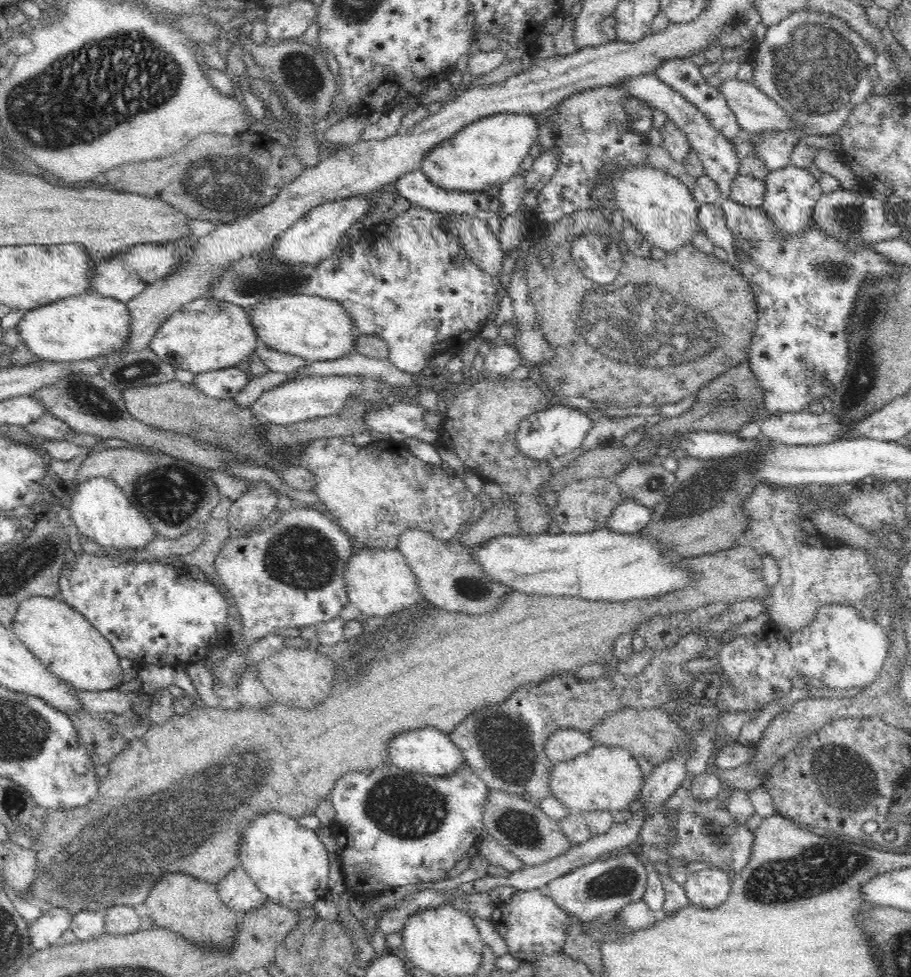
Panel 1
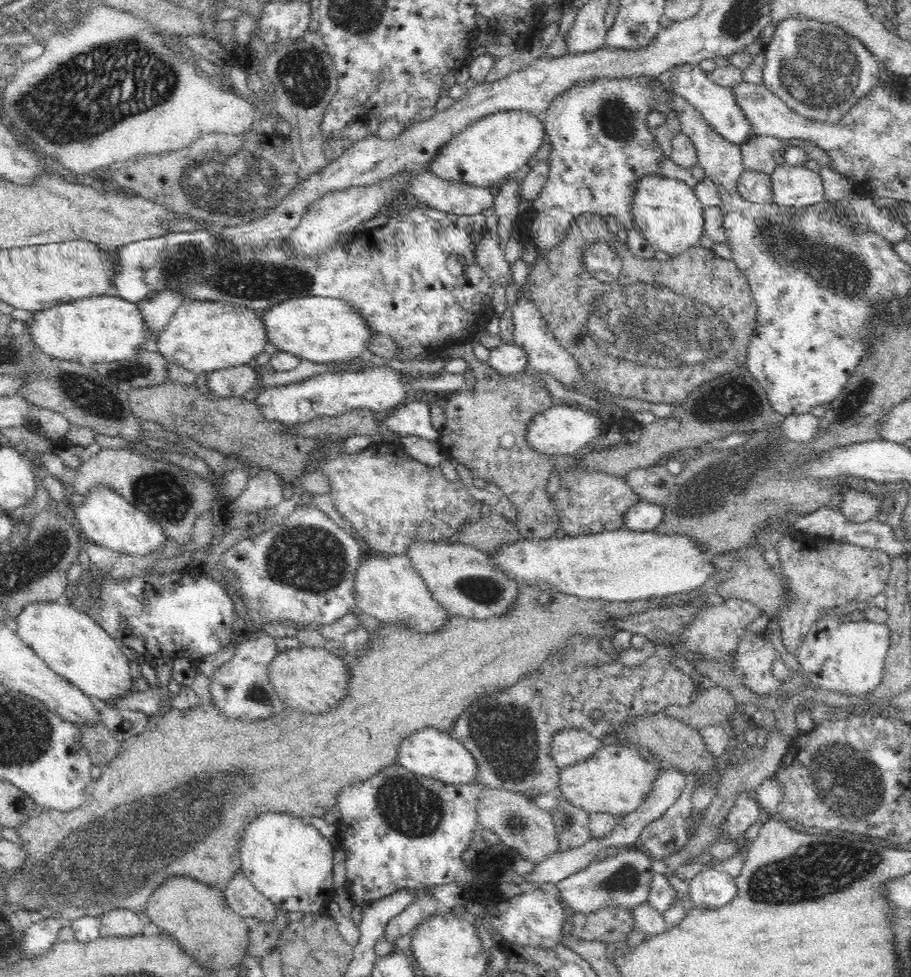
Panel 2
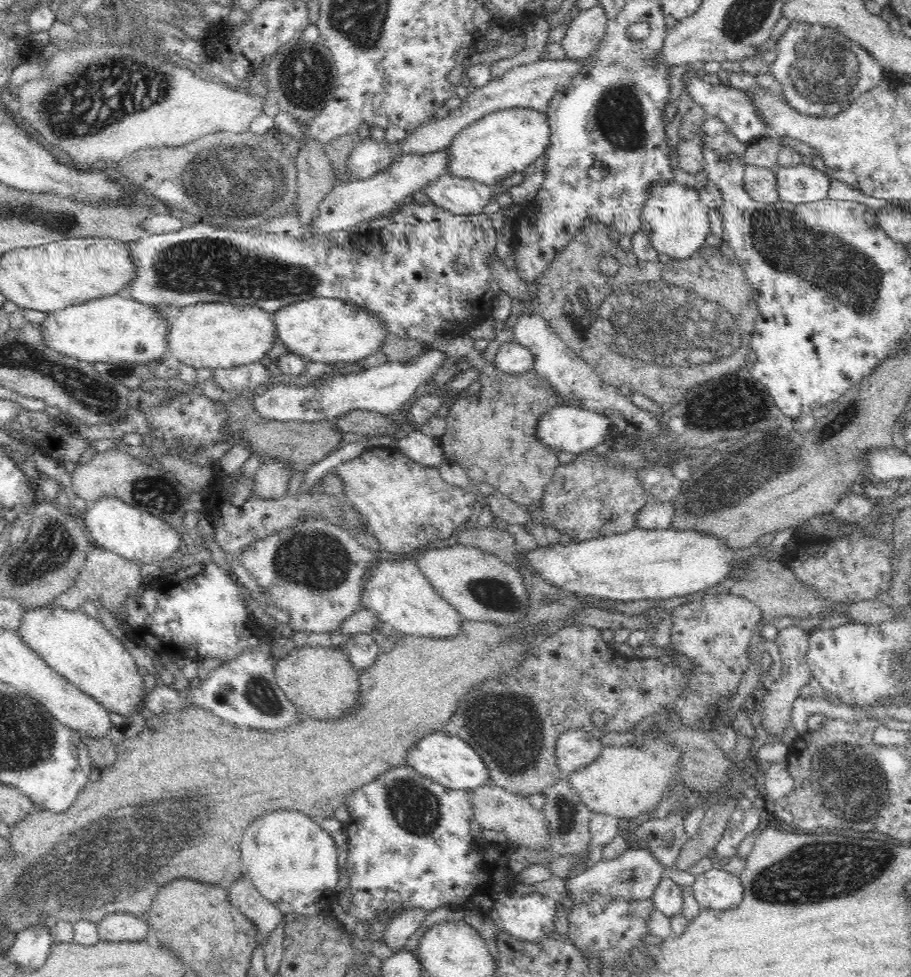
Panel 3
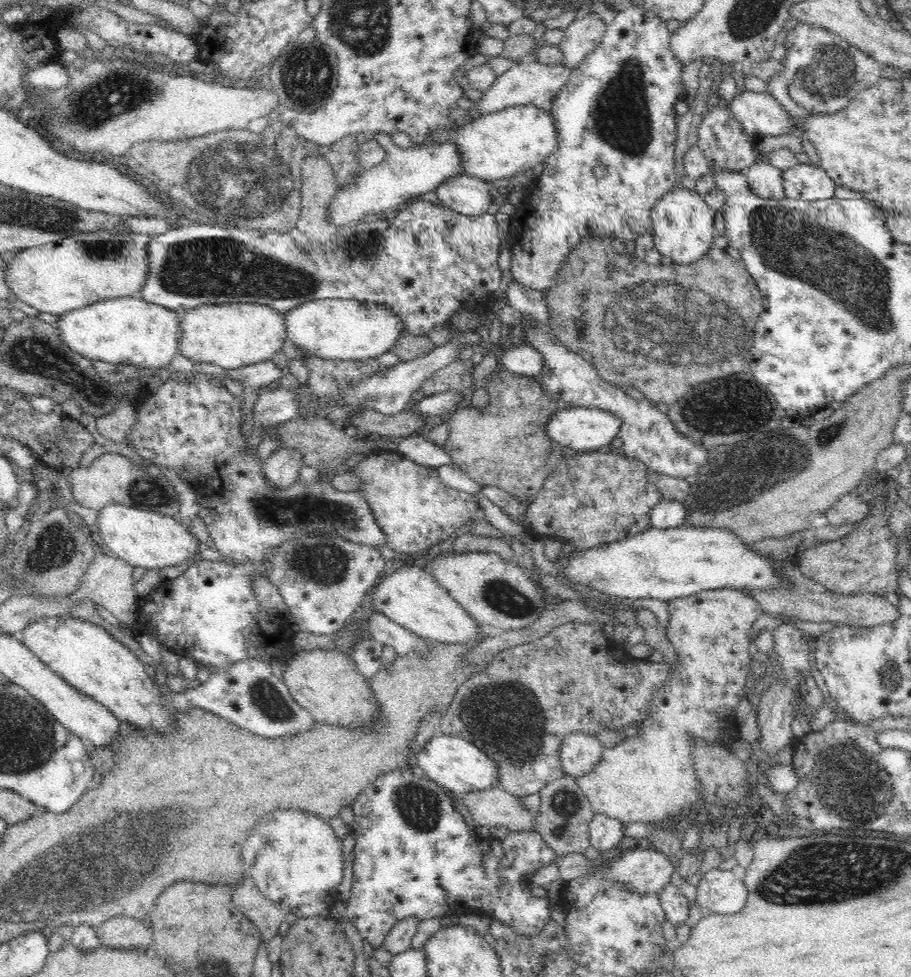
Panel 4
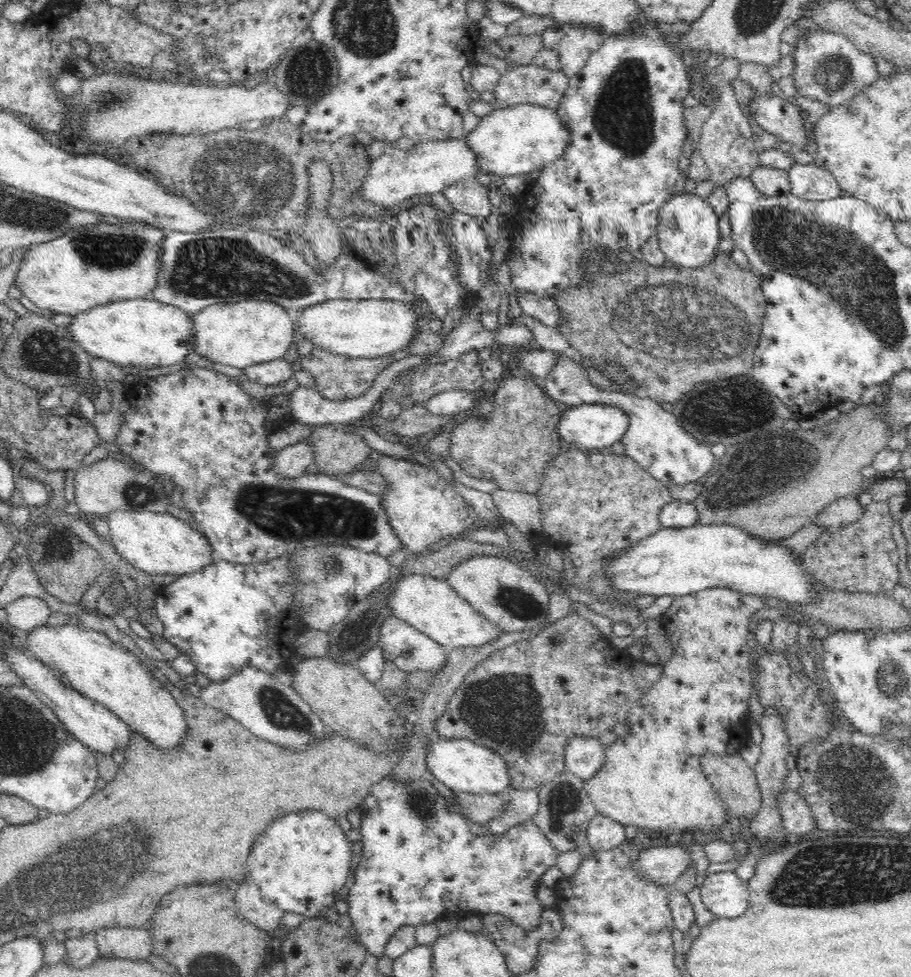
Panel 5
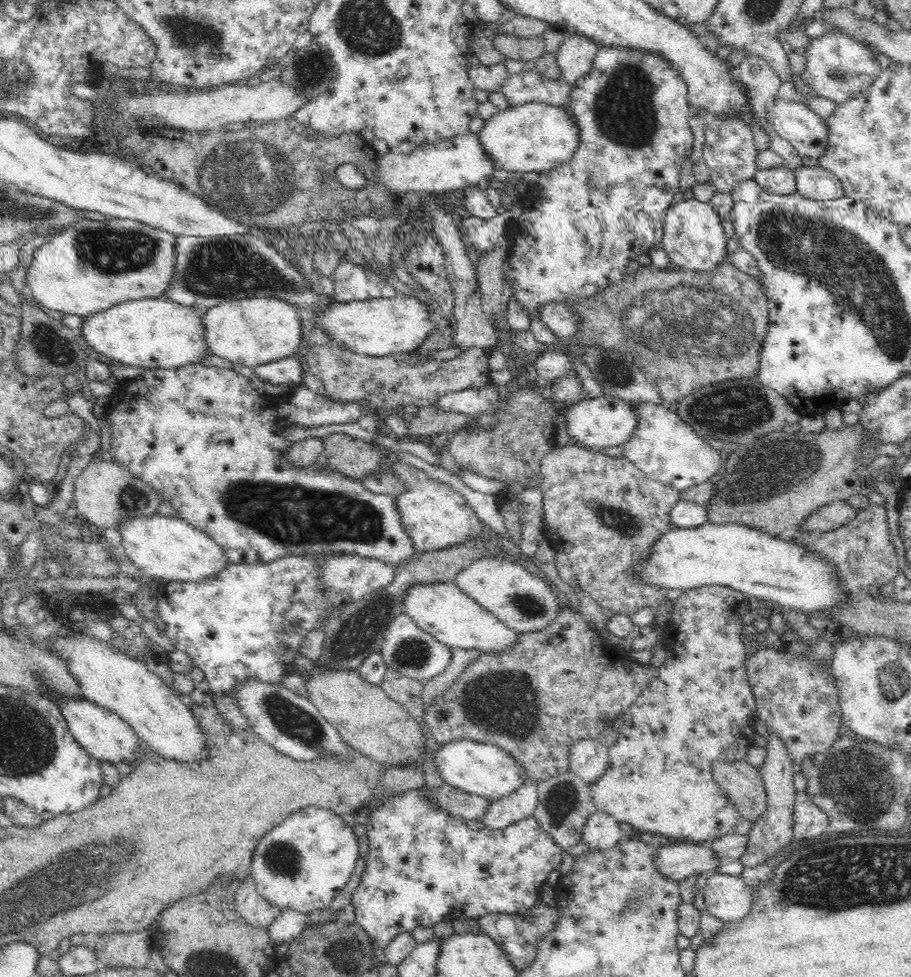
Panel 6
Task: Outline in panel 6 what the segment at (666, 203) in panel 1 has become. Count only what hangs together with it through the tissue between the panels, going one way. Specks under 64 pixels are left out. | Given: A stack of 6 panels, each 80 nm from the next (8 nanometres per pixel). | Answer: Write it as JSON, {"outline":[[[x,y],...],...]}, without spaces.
{"outline":[[[695,199],[682,200],[666,210],[660,245],[669,259],[677,264],[677,268],[712,272],[722,261],[730,259],[726,252],[728,238],[723,233],[722,222],[722,218],[709,203]]]}

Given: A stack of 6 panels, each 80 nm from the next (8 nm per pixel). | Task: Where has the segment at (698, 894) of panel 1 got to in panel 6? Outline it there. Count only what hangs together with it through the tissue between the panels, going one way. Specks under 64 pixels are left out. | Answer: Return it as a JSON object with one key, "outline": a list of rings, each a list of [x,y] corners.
{"outline":[[[714,872],[708,877],[701,898],[706,910],[727,923],[740,920],[749,913],[752,889],[742,877]]]}

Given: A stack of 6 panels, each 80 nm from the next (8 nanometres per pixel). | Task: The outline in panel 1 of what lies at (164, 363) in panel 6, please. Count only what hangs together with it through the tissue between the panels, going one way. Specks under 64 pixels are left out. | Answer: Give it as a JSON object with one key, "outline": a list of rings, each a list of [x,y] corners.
{"outline":[[[88,292],[27,310],[17,329],[22,342],[38,358],[61,363],[121,353],[130,334],[130,325],[124,302]]]}

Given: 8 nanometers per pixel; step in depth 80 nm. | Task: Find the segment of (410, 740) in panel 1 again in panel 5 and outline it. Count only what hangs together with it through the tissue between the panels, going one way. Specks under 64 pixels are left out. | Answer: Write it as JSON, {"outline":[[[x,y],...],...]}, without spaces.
{"outline":[[[435,738],[426,754],[426,764],[429,772],[438,782],[444,783],[452,791],[472,794],[506,793],[510,790],[511,778],[508,774],[507,763],[496,751],[476,745],[464,738]]]}

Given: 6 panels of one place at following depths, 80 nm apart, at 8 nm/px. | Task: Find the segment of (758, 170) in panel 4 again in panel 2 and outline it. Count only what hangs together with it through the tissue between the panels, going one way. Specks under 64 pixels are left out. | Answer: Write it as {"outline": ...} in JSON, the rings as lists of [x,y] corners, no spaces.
{"outline":[[[745,170],[738,180],[740,197],[750,203],[764,206],[774,202],[772,193],[772,178],[764,172]]]}

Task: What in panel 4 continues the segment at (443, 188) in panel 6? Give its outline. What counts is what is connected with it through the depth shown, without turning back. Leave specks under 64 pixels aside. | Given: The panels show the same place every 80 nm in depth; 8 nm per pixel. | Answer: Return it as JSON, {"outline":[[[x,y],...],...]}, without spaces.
{"outline":[[[374,134],[370,137],[385,149],[387,158],[376,169],[364,172],[356,183],[337,189],[332,202],[328,204],[327,221],[334,226],[346,226],[354,220],[372,219],[372,216],[380,218],[389,210],[399,210],[426,192],[435,191],[452,176],[464,175],[462,155],[452,140],[442,145],[416,145],[402,149],[394,145],[391,135]]]}

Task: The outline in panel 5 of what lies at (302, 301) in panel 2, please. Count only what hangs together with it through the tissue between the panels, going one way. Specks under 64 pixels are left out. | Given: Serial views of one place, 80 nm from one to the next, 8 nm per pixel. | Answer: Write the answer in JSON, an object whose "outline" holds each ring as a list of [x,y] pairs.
{"outline":[[[331,300],[306,307],[295,320],[295,332],[312,340],[315,348],[350,358],[374,358],[404,350],[420,333],[411,304],[392,300]]]}

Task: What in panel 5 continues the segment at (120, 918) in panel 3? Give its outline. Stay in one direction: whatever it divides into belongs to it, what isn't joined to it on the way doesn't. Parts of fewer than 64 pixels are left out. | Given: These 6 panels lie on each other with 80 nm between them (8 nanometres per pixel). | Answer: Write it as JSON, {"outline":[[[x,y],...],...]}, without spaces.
{"outline":[[[147,926],[106,927],[94,933],[102,957],[148,959],[153,951],[153,938]]]}

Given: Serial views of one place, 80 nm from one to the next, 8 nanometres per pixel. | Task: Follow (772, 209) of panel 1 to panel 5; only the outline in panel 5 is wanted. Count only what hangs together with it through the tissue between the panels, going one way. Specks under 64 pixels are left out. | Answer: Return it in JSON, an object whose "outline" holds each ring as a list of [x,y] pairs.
{"outline":[[[796,163],[788,171],[791,194],[800,199],[822,201],[842,197],[833,175],[815,164]]]}

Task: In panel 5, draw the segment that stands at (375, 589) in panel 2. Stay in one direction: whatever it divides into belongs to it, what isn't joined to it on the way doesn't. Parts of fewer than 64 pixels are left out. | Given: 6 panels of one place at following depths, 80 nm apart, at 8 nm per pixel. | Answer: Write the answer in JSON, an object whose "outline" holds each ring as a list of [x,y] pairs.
{"outline":[[[412,573],[392,583],[391,588],[393,591],[386,603],[392,615],[410,624],[410,627],[416,628],[418,632],[426,634],[442,648],[484,646],[504,634],[500,628],[476,613],[445,579]]]}

